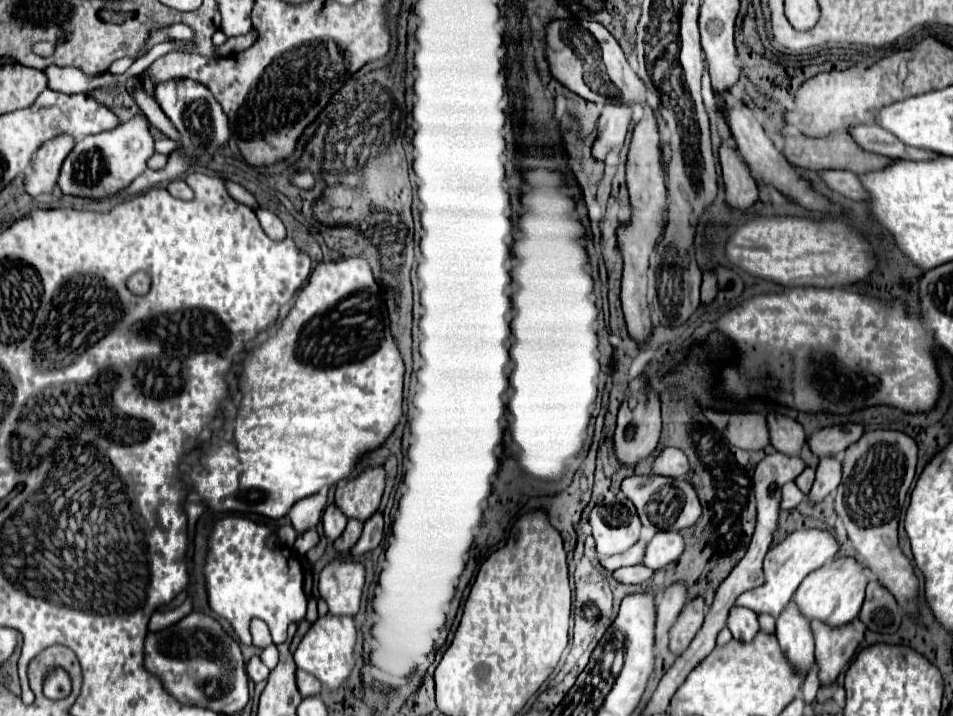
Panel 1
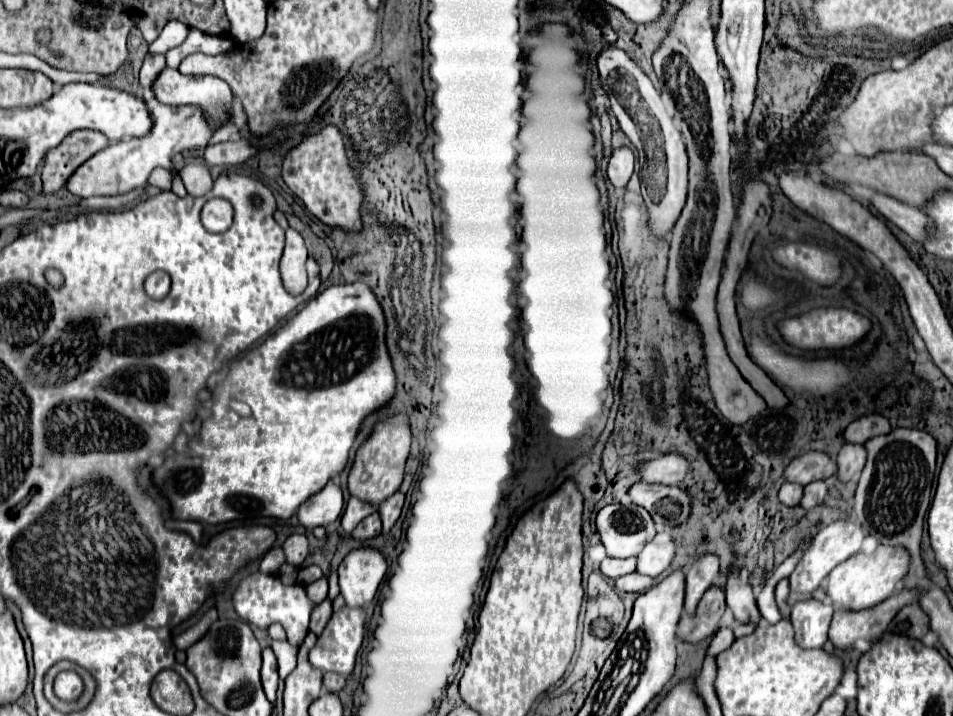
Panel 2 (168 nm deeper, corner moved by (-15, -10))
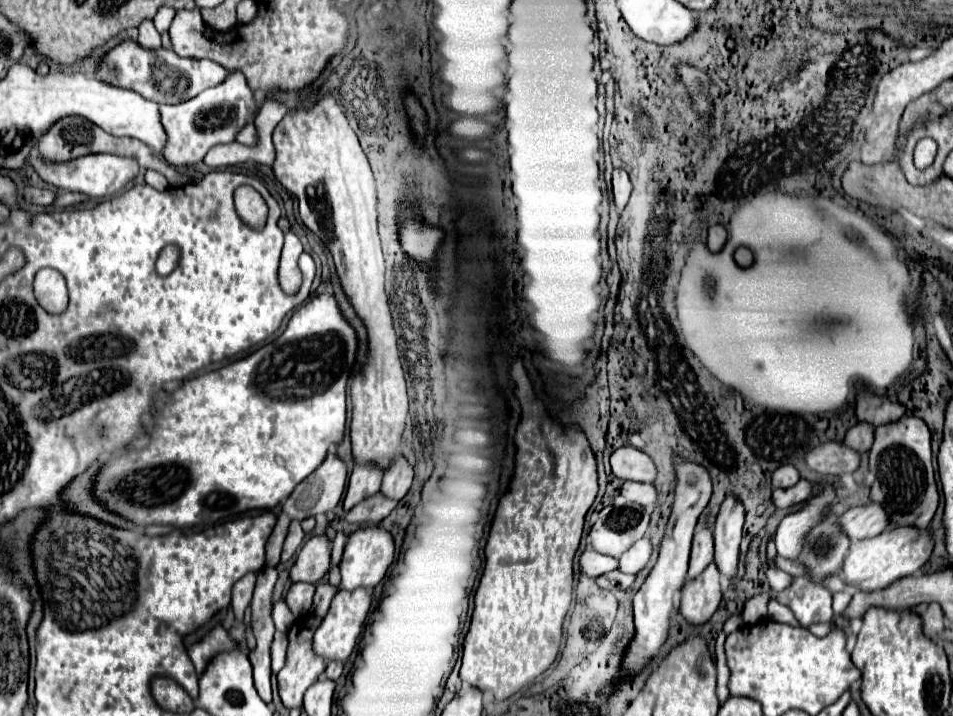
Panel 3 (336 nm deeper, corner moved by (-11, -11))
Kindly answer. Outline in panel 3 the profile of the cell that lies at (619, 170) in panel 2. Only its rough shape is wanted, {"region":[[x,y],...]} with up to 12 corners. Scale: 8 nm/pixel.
{"region":[[624,169],[612,173],[612,193],[618,211],[626,207],[632,183]]}

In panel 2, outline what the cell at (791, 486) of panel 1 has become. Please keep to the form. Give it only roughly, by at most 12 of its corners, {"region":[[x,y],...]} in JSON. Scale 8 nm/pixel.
{"region":[[782,484],[780,502],[788,508],[800,506],[802,486]]}

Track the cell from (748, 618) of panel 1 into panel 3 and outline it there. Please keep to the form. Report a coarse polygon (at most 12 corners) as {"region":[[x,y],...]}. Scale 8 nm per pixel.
{"region":[[728,495],[714,525],[716,565],[736,575],[744,503]]}

